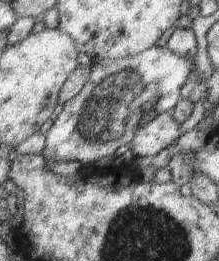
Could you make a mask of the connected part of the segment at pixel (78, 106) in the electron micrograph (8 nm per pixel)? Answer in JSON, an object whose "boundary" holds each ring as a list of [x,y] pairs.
{"boundary":[[[153,46],[129,57],[93,60],[91,75],[86,86],[76,98],[58,110],[51,128],[44,134],[46,140],[42,156],[48,163],[76,160],[82,166],[93,166],[100,158],[114,156],[118,148],[122,148],[124,144],[131,144],[141,125],[148,124],[161,114],[171,113],[177,107],[182,99],[182,87],[185,86],[192,71],[195,71],[193,59],[182,59],[167,46],[161,48]]]}

